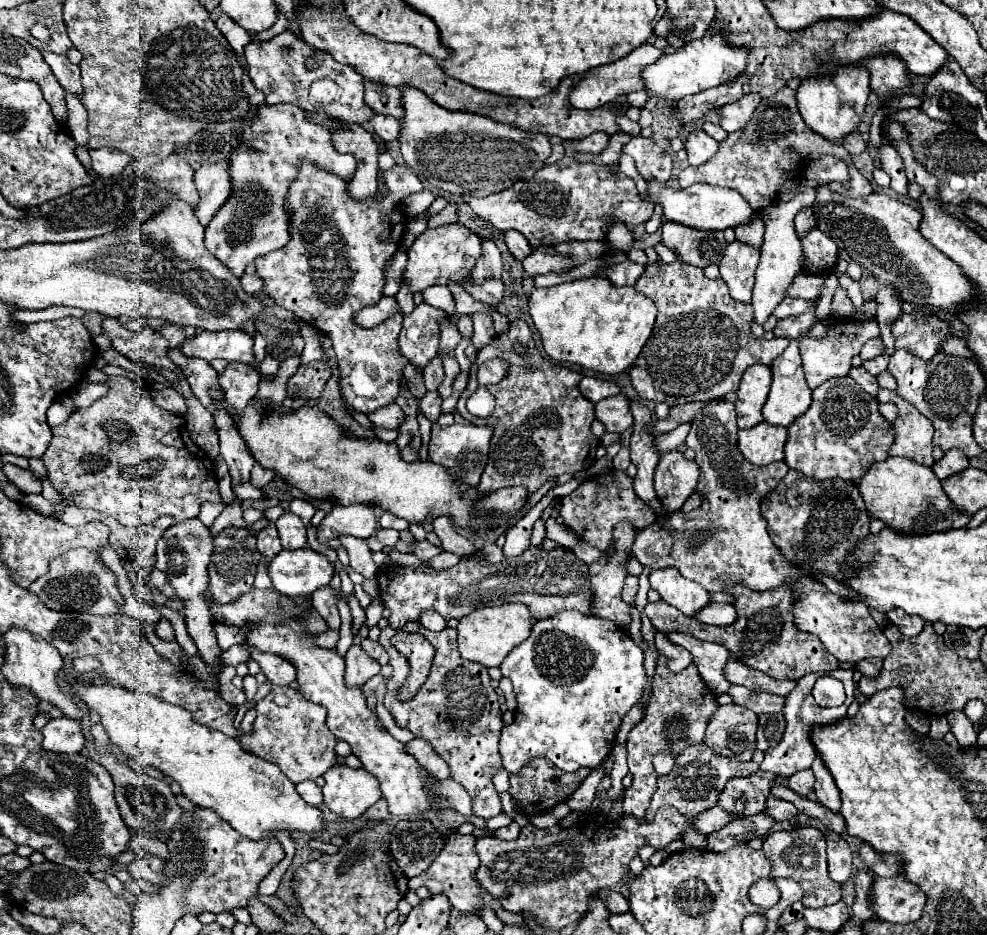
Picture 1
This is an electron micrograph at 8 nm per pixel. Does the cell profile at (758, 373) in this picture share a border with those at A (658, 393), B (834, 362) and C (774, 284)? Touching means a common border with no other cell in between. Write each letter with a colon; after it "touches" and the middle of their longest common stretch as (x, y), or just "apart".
A: touches (747, 369)
B: apart
C: apart

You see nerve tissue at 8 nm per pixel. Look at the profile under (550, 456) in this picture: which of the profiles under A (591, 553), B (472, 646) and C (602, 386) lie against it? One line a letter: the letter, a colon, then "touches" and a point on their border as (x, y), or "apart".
A: apart
B: apart
C: touches (583, 394)

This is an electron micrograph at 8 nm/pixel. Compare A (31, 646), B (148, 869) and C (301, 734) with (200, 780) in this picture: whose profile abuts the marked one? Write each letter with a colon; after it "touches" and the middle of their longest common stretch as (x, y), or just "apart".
A: touches (75, 697)
B: apart
C: touches (265, 760)

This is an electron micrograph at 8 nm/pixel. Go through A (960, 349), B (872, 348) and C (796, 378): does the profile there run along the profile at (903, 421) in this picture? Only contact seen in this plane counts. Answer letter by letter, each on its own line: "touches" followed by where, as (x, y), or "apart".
A: apart
B: apart
C: apart

